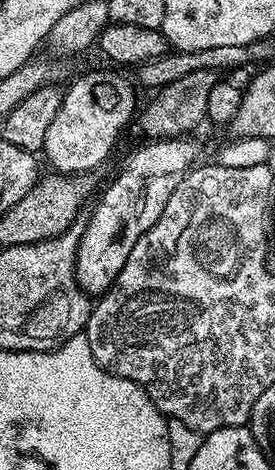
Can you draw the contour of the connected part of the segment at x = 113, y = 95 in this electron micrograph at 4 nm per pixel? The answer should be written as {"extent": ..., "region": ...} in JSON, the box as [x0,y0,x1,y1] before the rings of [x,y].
{"extent":[42,71,138,175],"region":[[[92,71],[89,75],[74,80],[72,84],[67,84],[62,109],[58,109],[58,117],[54,117],[54,122],[50,124],[42,152],[43,158],[48,158],[48,163],[52,166],[49,168],[53,172],[62,175],[83,175],[95,172],[95,167],[100,167],[107,161],[108,154],[111,153],[112,146],[116,143],[116,138],[123,133],[124,126],[131,119],[133,122],[138,111],[138,105],[136,107],[137,88],[132,83],[131,85],[122,76],[115,75],[112,71]]]}

